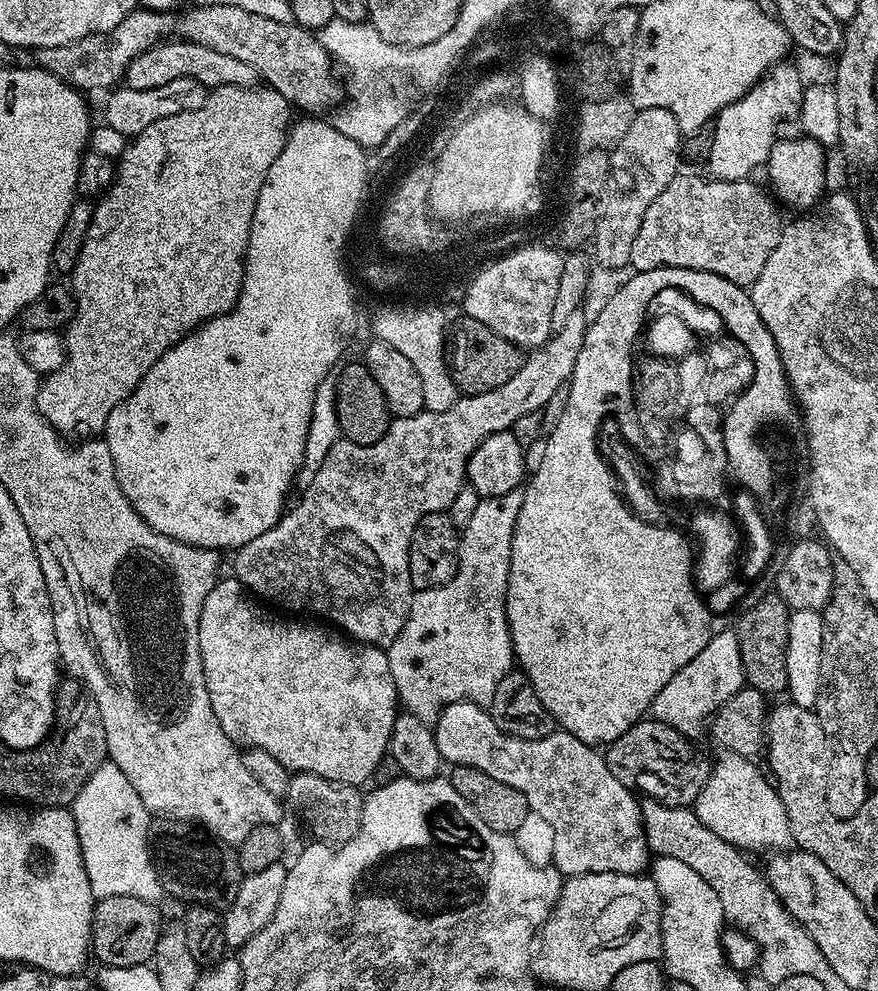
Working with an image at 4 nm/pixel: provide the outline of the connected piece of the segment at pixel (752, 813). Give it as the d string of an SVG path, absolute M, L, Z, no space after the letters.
M724 754L724 757L722 757L720 761L718 759L715 761L712 773L708 776L706 786L702 786L702 794L698 794L698 798L696 799L696 803L694 805L694 811L696 812L698 818L701 819L701 822L709 827L710 830L714 832L714 834L718 834L719 838L722 838L726 842L733 844L736 848L741 850L749 850L748 848L776 848L772 850L787 849L789 845L792 844L792 831L788 825L786 810L782 806L780 796L775 790L773 781L769 779L765 773L764 776L762 773L760 773L760 768L758 765L756 765L756 762L753 762L751 759L749 759L749 757L737 756L735 754Z

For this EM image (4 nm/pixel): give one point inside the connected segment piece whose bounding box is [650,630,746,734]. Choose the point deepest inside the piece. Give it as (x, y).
(714, 675)

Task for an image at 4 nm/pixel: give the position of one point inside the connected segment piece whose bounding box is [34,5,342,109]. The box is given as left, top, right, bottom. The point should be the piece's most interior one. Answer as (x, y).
(288, 58)

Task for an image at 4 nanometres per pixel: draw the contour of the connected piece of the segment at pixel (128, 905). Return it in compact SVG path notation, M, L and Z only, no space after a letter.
M114 895L99 899L92 909L92 942L90 945L93 957L100 960L103 967L136 966L149 963L156 953L157 940L164 929L164 922L159 910L151 901L133 898L129 895Z

